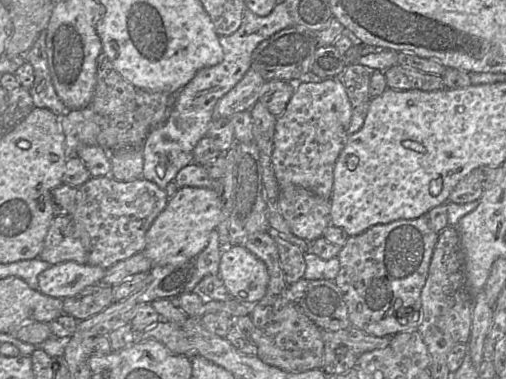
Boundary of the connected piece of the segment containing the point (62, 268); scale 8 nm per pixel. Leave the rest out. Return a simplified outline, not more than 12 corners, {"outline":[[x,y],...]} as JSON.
{"outline":[[73,261],[39,274],[38,291],[70,298],[101,284],[105,270]]}

